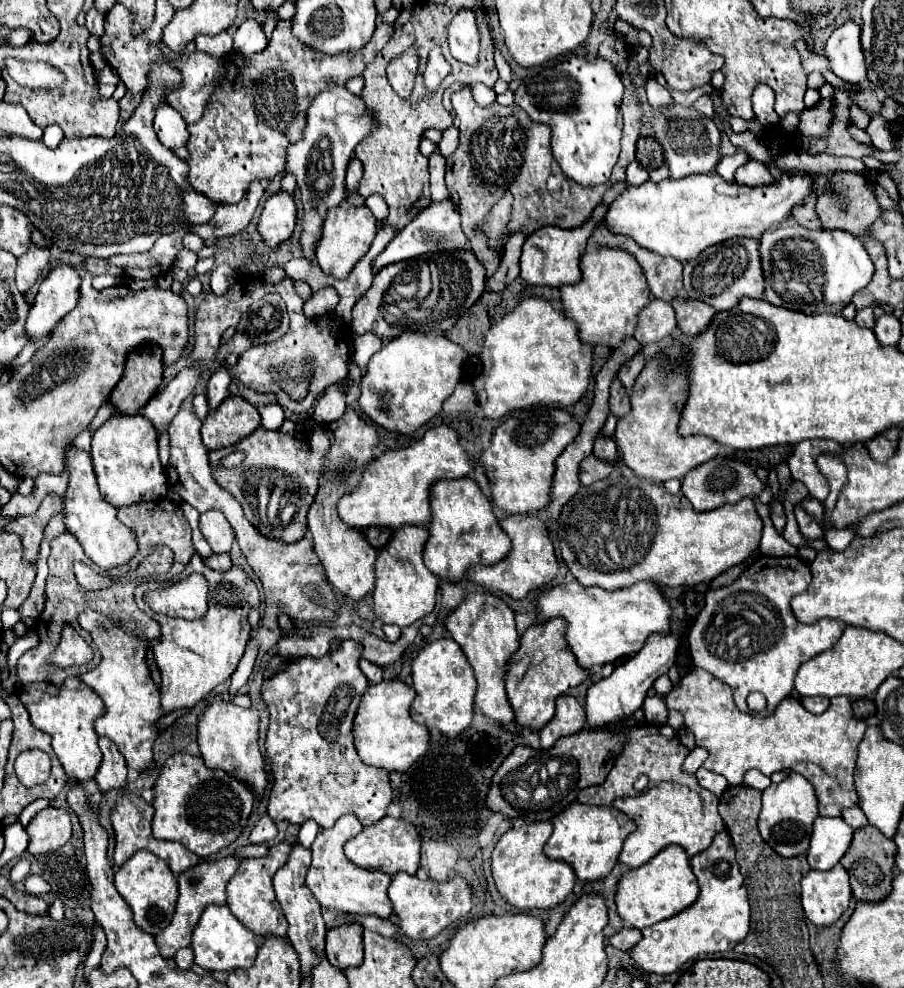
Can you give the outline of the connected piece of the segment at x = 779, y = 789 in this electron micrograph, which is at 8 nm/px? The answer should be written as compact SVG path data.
M791 774L779 784L771 784L767 790L763 790L763 808L759 814L757 828L761 832L761 838L781 856L793 858L801 856L809 848L809 836L811 836L811 824L813 816L817 816L817 798L813 792L813 786L809 780L805 780L801 774Z

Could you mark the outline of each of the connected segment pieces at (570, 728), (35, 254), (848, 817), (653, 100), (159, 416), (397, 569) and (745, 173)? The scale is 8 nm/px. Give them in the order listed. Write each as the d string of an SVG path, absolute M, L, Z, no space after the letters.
M559 696L555 716L539 732L541 748L551 748L559 738L577 734L585 728L585 708L573 696Z
M29 244L29 250L17 258L17 272L15 282L21 294L25 294L39 278L41 270L49 264L49 246Z
M853 806L853 808L843 808L841 818L843 818L847 824L851 824L853 828L861 828L861 826L867 824L865 814L863 814L861 808L857 808L857 806Z
M653 76L647 78L647 82L645 82L645 92L647 92L647 100L649 100L651 106L661 106L661 104L667 104L667 102L673 102L669 90L663 88Z
M183 368L159 394L155 394L139 414L145 416L157 432L167 432L173 416L177 414L181 402L193 392L197 384L199 368Z
M403 524L399 526L389 544L377 552L375 560L375 588L373 588L373 614L383 624L397 624L397 626L411 626L415 620L433 612L435 606L435 592L439 580L435 574L427 570L423 564L421 552L429 532L423 526Z
M749 160L741 168L737 168L735 182L745 184L745 186L761 186L761 184L771 184L773 176L771 176L771 172L769 172L769 168L765 164Z

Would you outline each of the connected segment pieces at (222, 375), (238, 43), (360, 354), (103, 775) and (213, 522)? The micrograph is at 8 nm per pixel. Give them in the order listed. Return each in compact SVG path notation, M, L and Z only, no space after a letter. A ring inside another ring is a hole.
M223 368L217 370L211 376L211 380L207 384L207 402L209 402L209 408L211 410L217 410L221 406L221 402L229 396L229 384L231 384L229 374Z
M247 18L237 28L233 40L235 40L233 48L241 54L255 54L255 52L261 52L267 46L267 36L263 32L263 26L253 18Z
M363 334L363 336L355 338L355 340L353 340L353 362L355 362L361 370L365 370L369 358L371 358L381 346L383 346L383 342L381 342L381 338L375 336L375 334Z
M105 736L99 738L99 748L103 752L103 760L97 770L97 782L99 782L101 792L125 788L125 782L127 782L125 758L121 756L121 752L113 744L113 740L109 740Z
M207 510L199 518L199 530L215 554L228 553L235 540L235 530L219 510Z

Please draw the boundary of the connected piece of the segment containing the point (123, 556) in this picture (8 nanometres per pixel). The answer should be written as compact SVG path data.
M71 442L67 446L65 452L65 470L69 472L69 486L67 494L65 494L65 518L63 524L65 528L79 538L79 544L85 548L87 556L101 566L103 570L109 570L113 566L123 566L131 560L131 556L137 552L137 542L133 532L129 532L115 516L115 508L113 504L101 500L99 488L97 488L97 480L93 474L93 466L91 466L91 456L85 450L75 448L75 444Z

